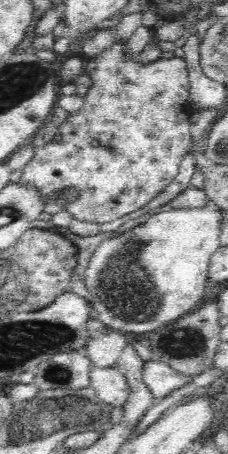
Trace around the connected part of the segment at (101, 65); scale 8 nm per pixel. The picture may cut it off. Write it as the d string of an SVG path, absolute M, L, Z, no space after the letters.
M116 40L112 43L110 48L104 50L100 54L97 54L94 58L86 60L85 70L90 76L92 85L89 91L85 94L85 101L83 107L75 112L69 114L68 118L57 128L54 139L47 142L44 146L34 148L34 156L30 159L30 162L21 171L21 177L18 183L24 185L32 184L38 193L42 195L42 201L48 203L52 199L54 194L58 194L64 190L64 188L75 188L78 191L78 198L74 202L64 204L64 210L70 212L77 220L83 222L96 222L97 224L106 224L106 222L112 222L122 216L130 215L132 212L137 211L140 208L148 205L150 201L159 195L164 188L166 188L173 178L179 172L179 166L183 156L186 152L189 152L189 144L192 137L190 132L190 116L193 112L193 106L189 98L189 70L186 62L180 57L173 57L169 59L159 59L155 64L144 64L138 60L138 56L132 57L129 54L125 55L124 51L127 48L127 40Z

